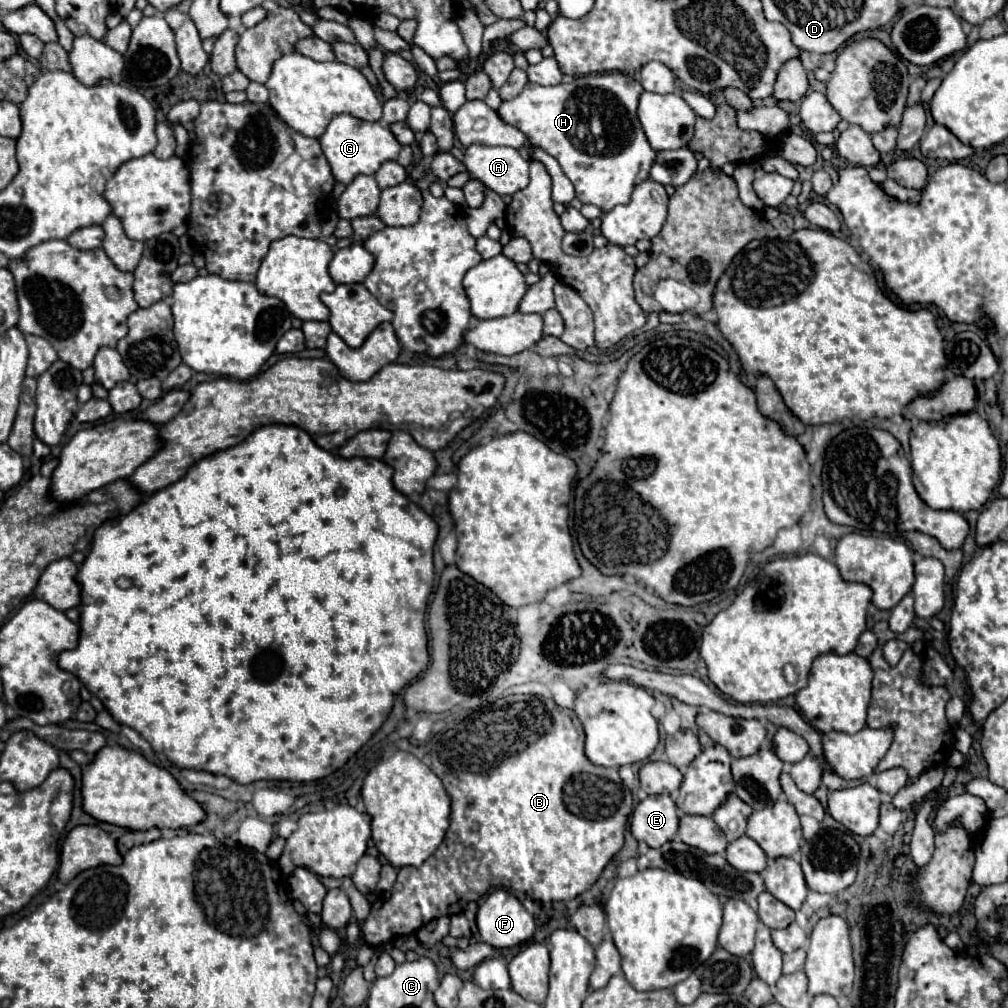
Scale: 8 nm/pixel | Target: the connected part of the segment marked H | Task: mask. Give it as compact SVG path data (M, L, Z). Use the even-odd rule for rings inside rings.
M621 72L577 76L571 84L559 86L535 86L529 82L519 92L519 96L503 102L497 114L501 116L501 120L527 134L527 138L531 138L535 146L543 148L561 164L565 176L575 186L577 198L583 204L593 204L603 212L609 212L619 204L629 204L631 192L637 184L649 178L651 162L655 162L655 150L651 150L637 118L637 104L641 92L641 82Z

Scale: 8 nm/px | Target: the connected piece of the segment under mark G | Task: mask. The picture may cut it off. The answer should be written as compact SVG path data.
M339 114L331 120L325 134L321 136L321 146L331 164L335 180L343 184L349 184L357 174L375 174L375 170L379 170L383 162L397 160L401 150L401 144L397 142L389 126L383 126L381 122L359 120L349 114Z

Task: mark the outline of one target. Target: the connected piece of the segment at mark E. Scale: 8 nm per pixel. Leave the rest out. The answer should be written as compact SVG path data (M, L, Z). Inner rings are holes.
M653 794L641 800L631 814L631 834L651 848L673 840L679 828L677 806L669 794Z

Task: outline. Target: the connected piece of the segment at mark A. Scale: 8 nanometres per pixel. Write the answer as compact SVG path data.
M473 144L463 158L467 170L497 194L515 194L529 182L529 162L509 146Z

